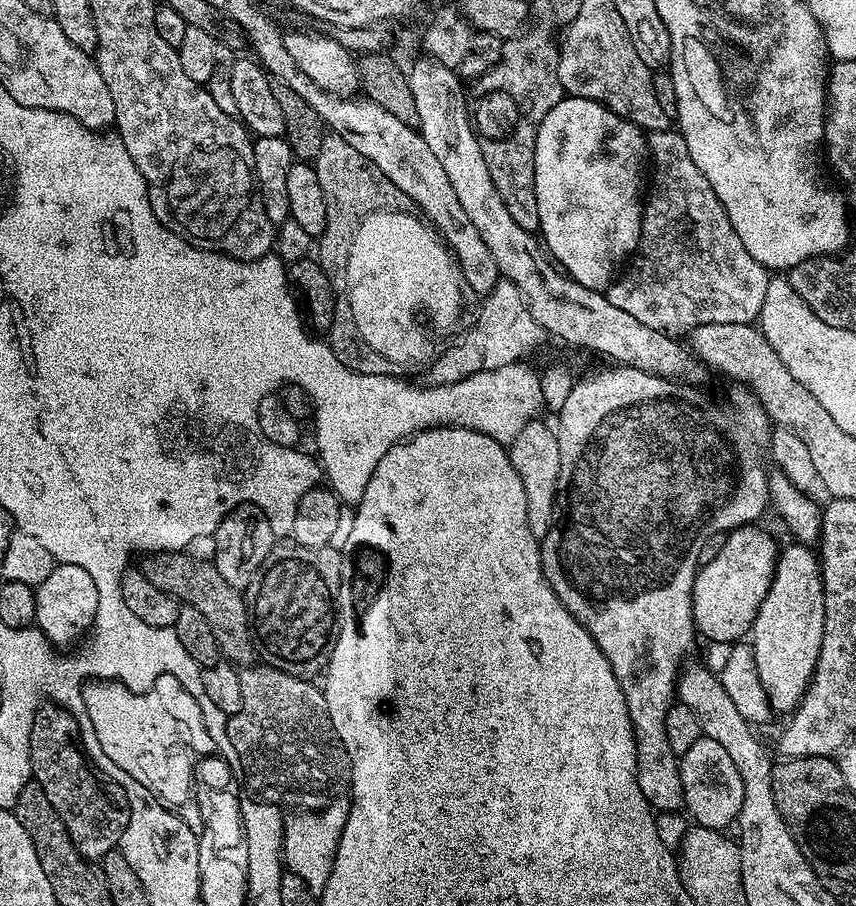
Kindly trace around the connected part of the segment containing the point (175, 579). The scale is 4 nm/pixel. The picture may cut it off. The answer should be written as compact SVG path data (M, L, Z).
M158 552L143 557L142 571L166 595L179 601L181 605L196 608L198 614L206 617L210 630L214 630L216 645L220 647L221 657L236 666L248 666L257 659L254 637L250 627L250 613L241 589L230 586L222 574L218 574L211 559L199 560L183 552Z

